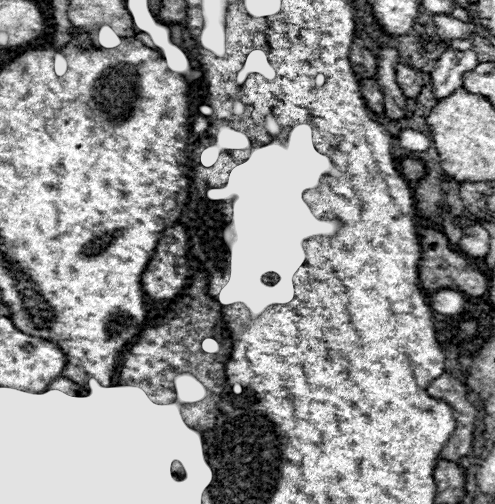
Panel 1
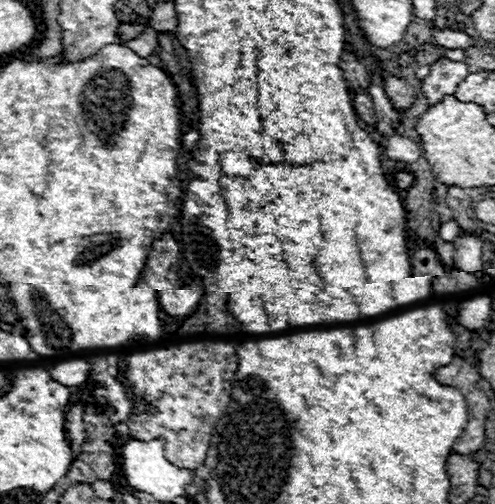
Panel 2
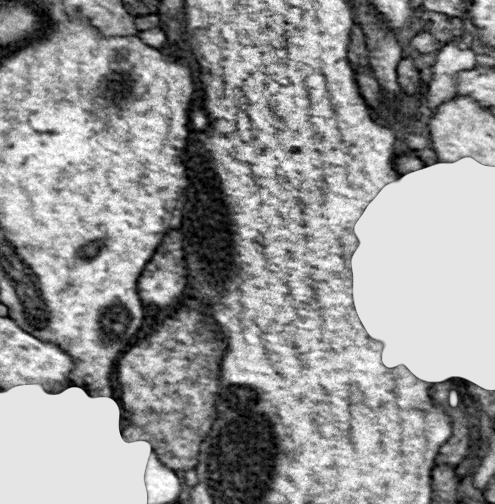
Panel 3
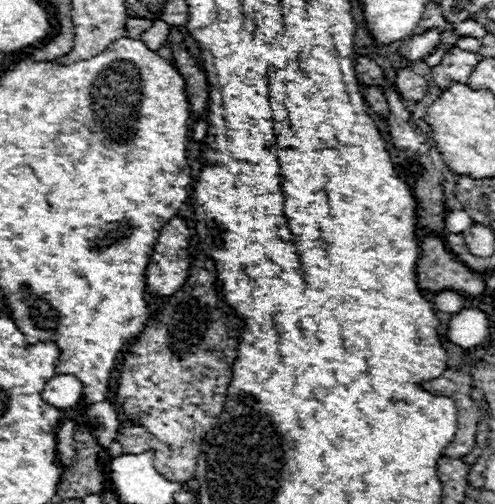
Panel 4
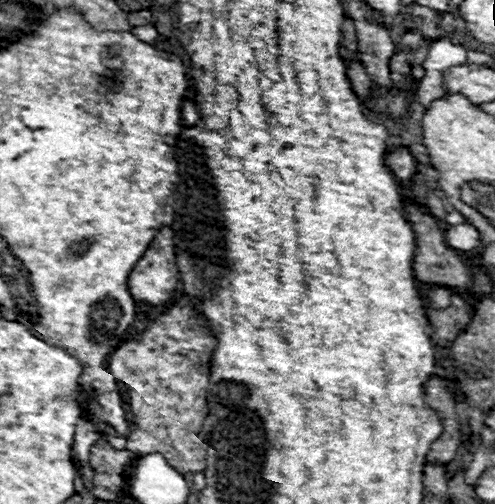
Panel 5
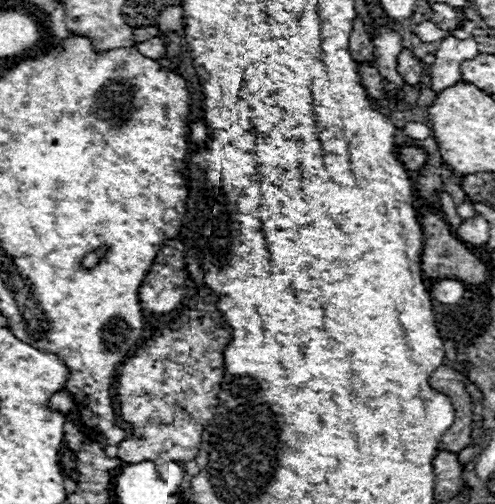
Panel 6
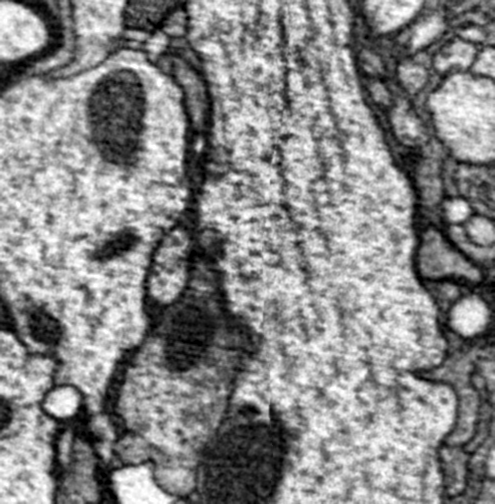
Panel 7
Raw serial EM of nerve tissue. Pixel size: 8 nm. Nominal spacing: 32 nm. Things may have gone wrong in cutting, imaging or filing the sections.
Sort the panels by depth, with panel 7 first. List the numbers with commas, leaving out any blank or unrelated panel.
7, 4, 2, 1, 6, 3, 5

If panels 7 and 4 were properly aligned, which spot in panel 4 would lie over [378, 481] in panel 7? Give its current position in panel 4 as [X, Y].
[378, 492]

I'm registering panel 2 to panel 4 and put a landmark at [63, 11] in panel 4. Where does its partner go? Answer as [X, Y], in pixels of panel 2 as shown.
[52, 15]

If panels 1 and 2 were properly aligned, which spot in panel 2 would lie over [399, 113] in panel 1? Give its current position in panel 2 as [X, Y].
[389, 123]

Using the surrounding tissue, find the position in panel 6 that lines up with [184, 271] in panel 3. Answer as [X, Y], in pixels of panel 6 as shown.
[183, 282]

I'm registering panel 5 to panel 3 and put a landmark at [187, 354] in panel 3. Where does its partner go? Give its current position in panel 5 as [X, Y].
[179, 350]

